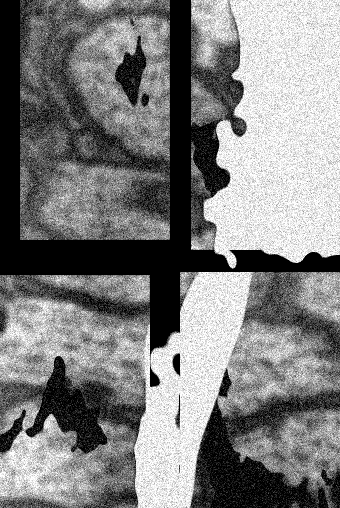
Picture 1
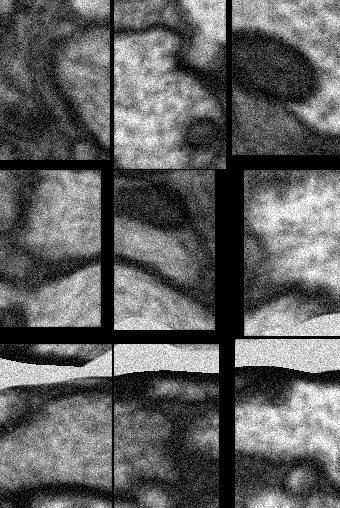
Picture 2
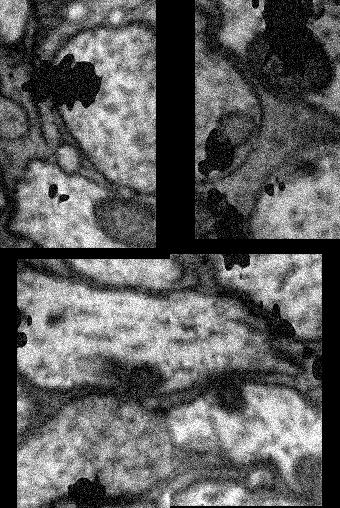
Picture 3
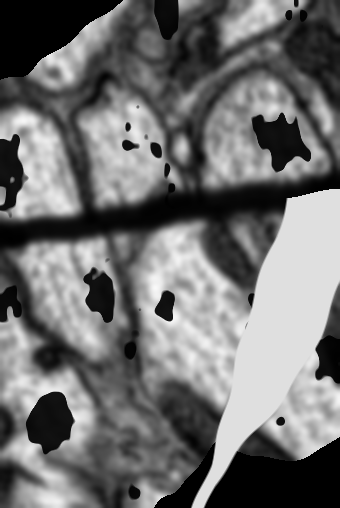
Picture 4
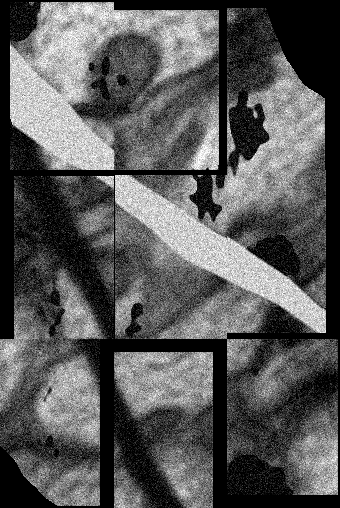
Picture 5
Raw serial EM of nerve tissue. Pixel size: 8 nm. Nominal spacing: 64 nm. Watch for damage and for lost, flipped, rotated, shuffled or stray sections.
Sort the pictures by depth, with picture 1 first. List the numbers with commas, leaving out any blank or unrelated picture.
1, 2, 3, 5, 4

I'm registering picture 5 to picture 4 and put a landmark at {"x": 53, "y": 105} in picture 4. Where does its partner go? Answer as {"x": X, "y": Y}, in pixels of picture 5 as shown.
{"x": 33, "y": 370}

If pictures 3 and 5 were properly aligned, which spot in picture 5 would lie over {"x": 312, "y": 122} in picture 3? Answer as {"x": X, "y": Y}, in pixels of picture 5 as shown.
{"x": 170, "y": 99}

